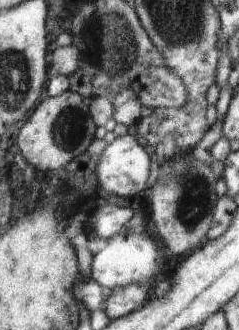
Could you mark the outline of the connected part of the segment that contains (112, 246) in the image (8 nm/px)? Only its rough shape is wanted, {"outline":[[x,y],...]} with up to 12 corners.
{"outline":[[123,229],[92,256],[89,276],[115,289],[147,280],[165,256],[142,229]]}

